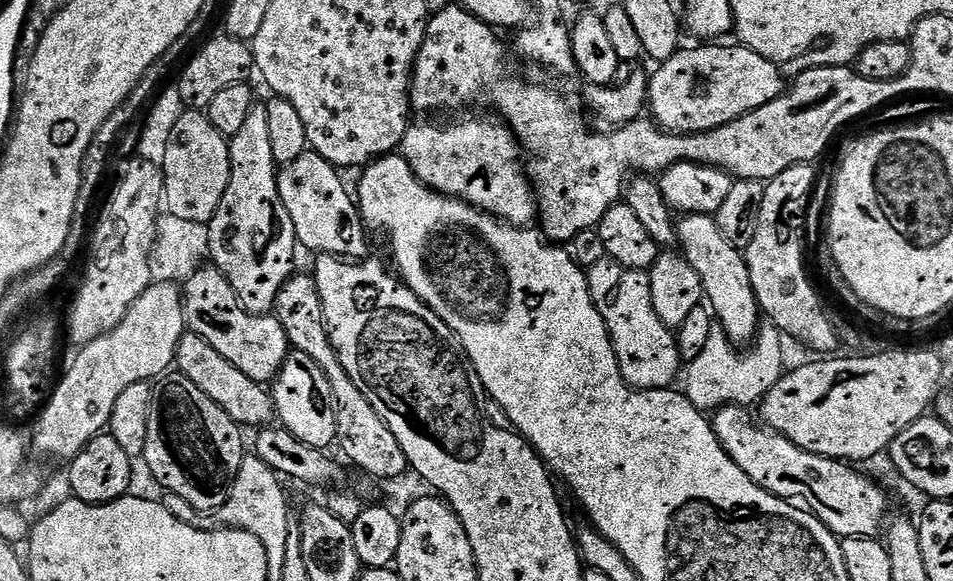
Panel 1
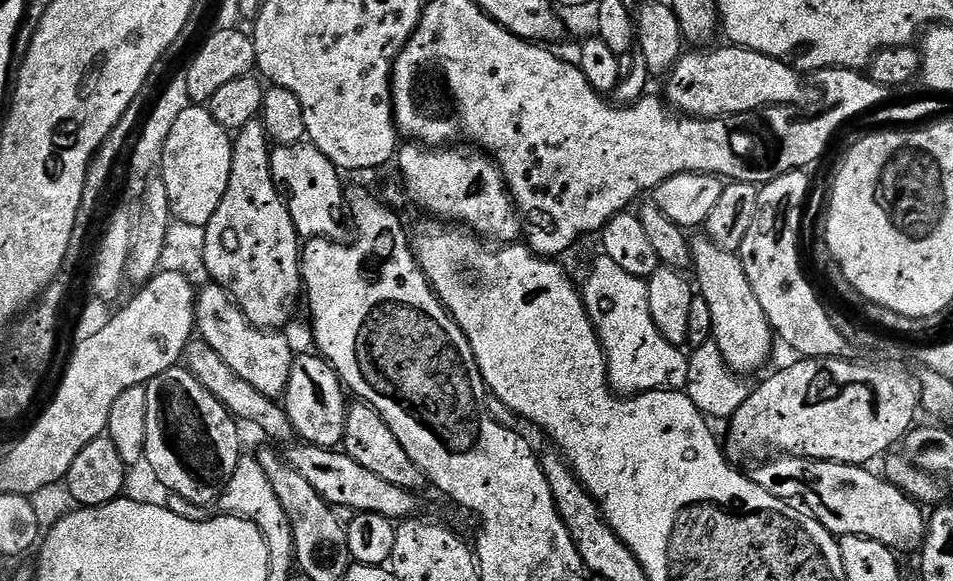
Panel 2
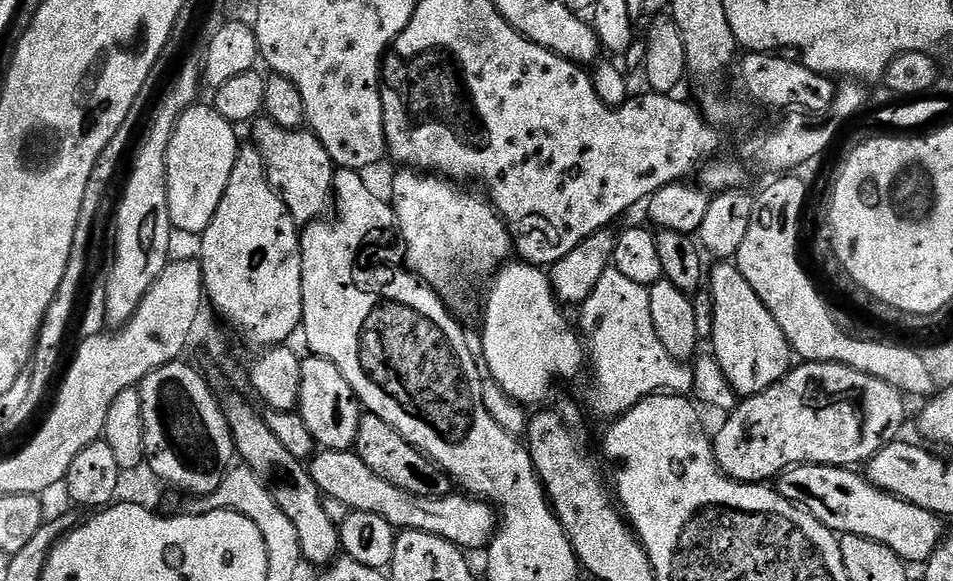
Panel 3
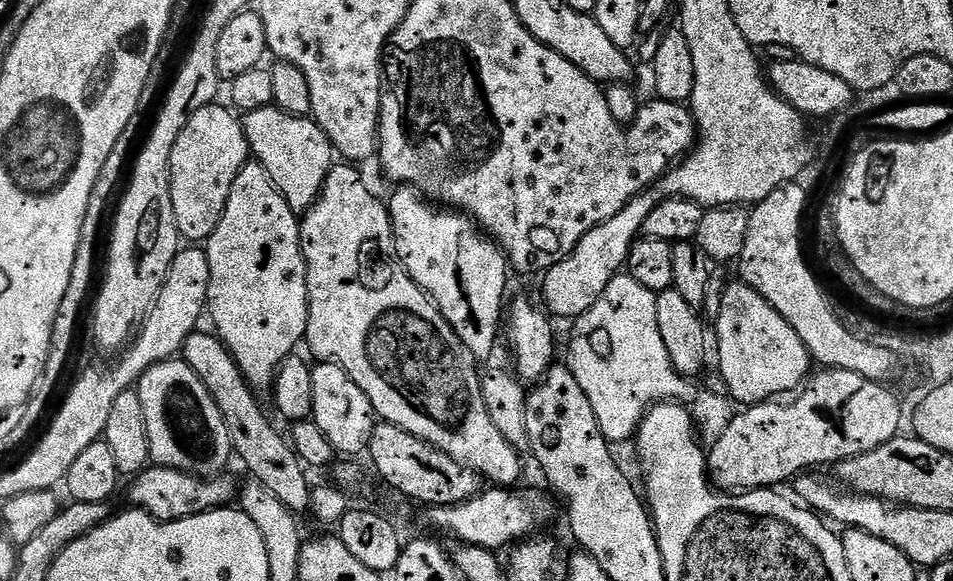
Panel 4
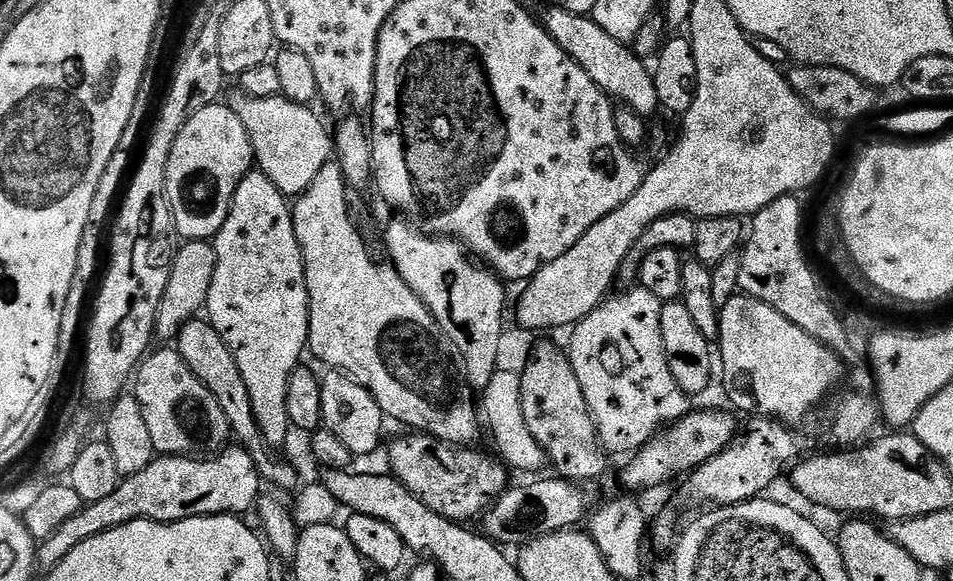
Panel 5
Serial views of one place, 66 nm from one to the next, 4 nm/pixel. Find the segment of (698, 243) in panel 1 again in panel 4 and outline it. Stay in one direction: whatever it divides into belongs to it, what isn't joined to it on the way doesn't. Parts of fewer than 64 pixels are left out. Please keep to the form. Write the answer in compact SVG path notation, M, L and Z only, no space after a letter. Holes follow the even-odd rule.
M743 282L735 283L729 283L725 287L722 310L714 321L714 328L716 328L714 335L720 351L718 376L724 383L727 395L737 405L751 406L783 397L780 396L783 392L795 393L805 383L810 372L808 367L813 367L814 361L811 354L806 350L802 338L794 334L794 326L790 326L790 322L786 322L786 318L782 318L782 314L778 314L778 310L770 306L770 302L763 300L750 285Z

